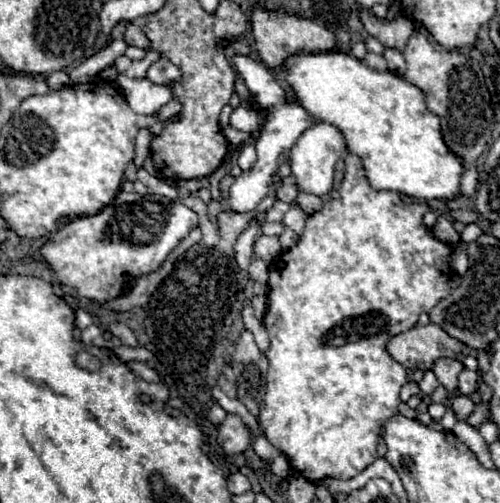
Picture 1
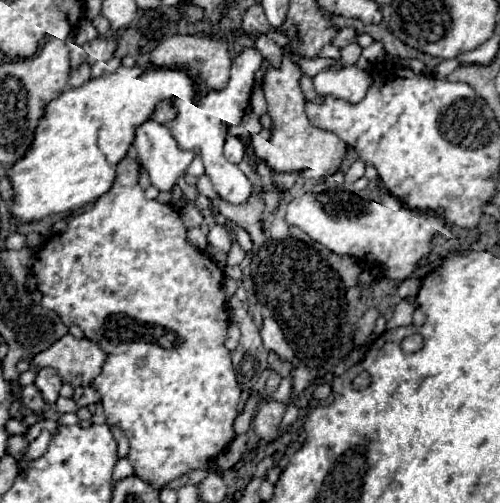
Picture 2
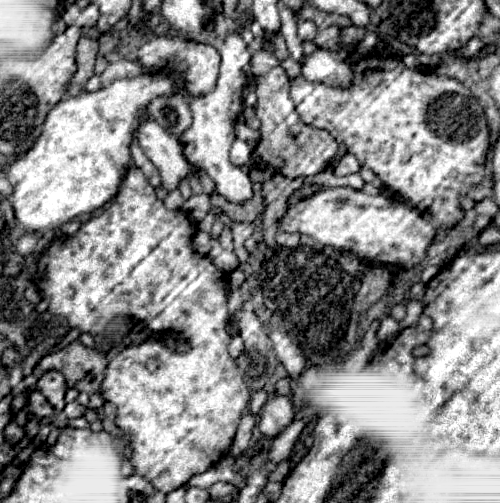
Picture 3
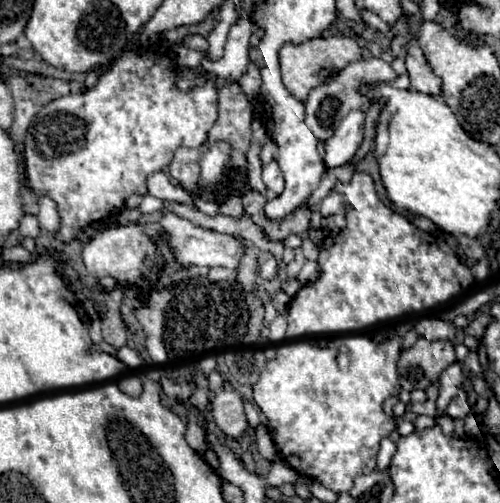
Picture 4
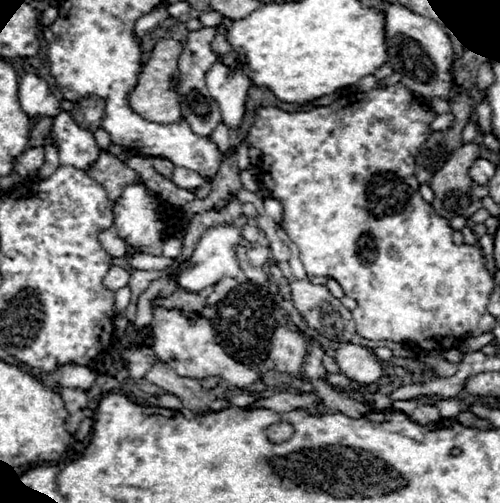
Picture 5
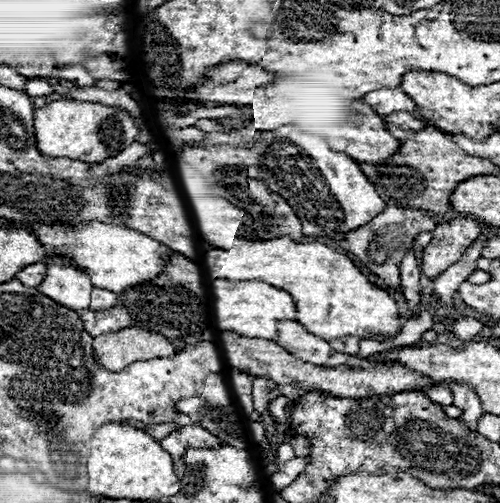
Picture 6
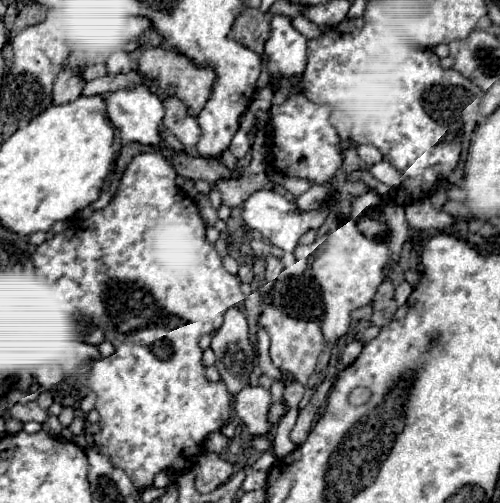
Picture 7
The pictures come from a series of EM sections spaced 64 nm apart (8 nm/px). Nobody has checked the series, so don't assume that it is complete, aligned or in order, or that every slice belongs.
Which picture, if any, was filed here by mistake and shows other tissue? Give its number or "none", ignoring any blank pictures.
6

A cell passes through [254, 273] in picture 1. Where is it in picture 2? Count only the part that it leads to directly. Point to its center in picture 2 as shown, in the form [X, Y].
[234, 257]

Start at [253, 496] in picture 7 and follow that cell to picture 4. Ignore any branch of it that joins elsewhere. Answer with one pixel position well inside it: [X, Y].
[234, 496]

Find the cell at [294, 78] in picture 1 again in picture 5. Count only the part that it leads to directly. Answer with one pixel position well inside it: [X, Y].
[300, 51]

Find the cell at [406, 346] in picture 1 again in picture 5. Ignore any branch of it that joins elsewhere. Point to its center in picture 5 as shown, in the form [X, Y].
[451, 184]

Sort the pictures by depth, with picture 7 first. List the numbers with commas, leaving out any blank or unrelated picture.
7, 5, 4, 3, 2, 1

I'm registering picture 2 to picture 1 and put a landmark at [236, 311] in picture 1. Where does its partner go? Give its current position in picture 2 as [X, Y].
[259, 305]

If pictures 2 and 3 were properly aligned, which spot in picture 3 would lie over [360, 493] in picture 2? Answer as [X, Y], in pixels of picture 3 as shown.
[369, 498]

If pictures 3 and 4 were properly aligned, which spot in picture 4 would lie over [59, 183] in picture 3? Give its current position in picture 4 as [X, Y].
[437, 181]

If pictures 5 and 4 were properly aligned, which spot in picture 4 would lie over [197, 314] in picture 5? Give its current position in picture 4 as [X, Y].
[179, 276]

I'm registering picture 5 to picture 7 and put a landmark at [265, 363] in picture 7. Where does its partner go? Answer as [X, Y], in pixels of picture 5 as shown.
[313, 338]

